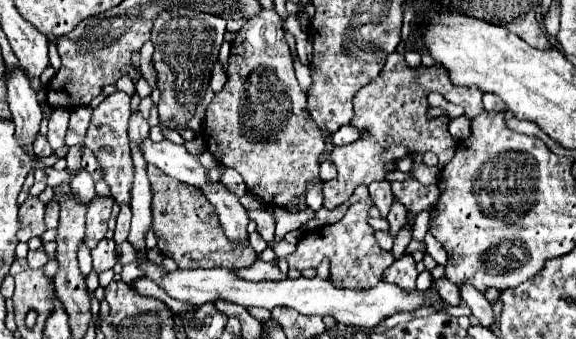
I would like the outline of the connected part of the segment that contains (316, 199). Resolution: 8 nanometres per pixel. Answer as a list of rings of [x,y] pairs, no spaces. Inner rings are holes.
[[[317,178],[317,182],[309,184],[309,190],[305,190],[305,202],[313,210],[319,210],[323,206],[323,192],[321,192],[321,188],[323,188],[323,180]]]

